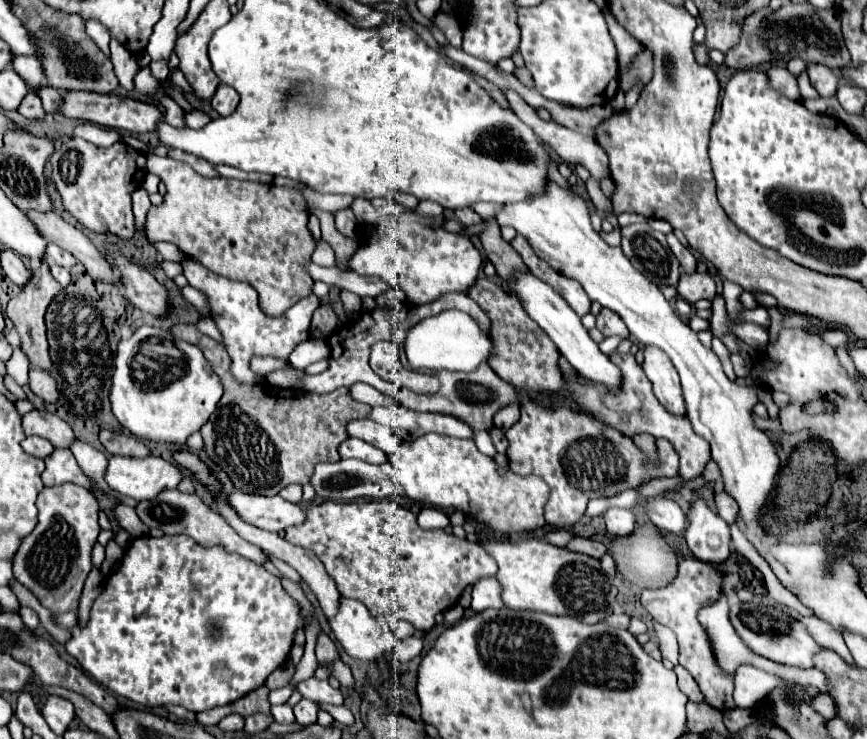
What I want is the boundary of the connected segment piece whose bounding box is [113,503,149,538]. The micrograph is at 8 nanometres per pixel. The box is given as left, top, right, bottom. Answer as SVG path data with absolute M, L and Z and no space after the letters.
M120 503L113 509L113 514L120 526L133 538L149 535L149 528L141 522L134 508Z

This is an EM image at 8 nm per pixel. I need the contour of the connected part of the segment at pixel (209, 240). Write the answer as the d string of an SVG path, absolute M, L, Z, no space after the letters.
M149 154L147 170L157 174L167 186L167 194L161 206L151 206L147 214L147 238L163 240L175 244L185 258L199 262L201 266L213 270L229 280L239 280L251 284L259 294L259 308L267 316L283 316L301 298L311 296L313 278L307 272L307 262L317 248L315 238L307 228L309 206L299 188L261 184L261 182L241 182L229 178L203 178L191 166Z

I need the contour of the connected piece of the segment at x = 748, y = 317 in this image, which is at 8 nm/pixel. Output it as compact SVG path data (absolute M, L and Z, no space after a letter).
M757 306L755 310L745 310L743 320L759 324L759 326L769 326L769 312L765 306Z

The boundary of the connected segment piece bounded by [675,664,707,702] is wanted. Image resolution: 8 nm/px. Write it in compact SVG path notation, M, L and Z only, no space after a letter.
M681 664L675 666L675 674L677 674L677 682L679 682L679 690L691 700L691 702L707 702L705 696L701 694L695 678L689 674L687 668L683 668Z

